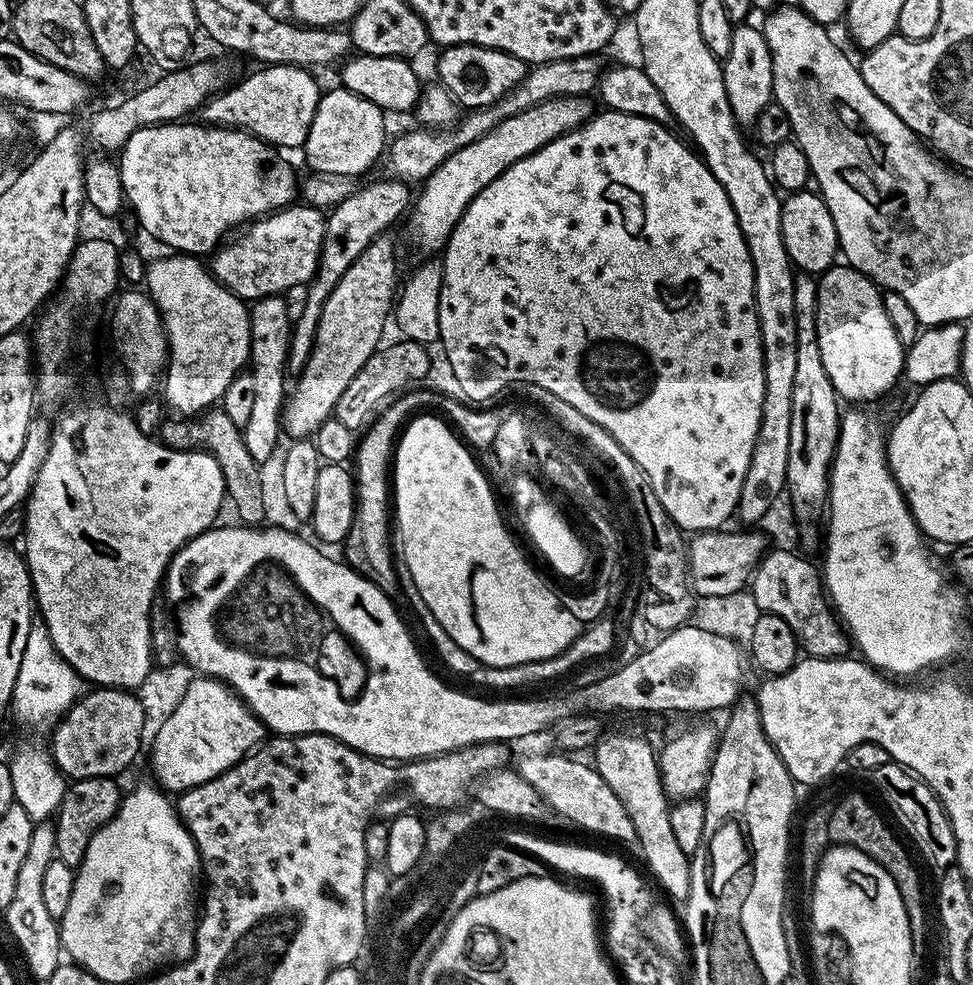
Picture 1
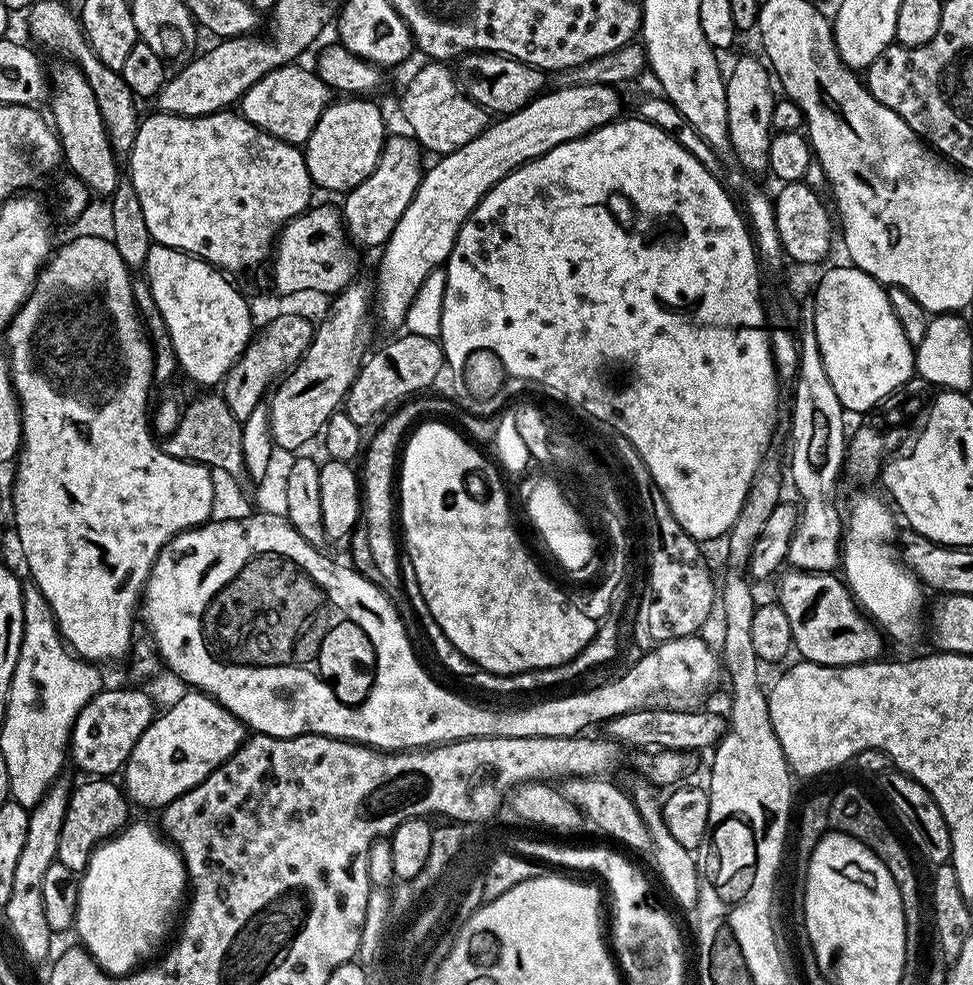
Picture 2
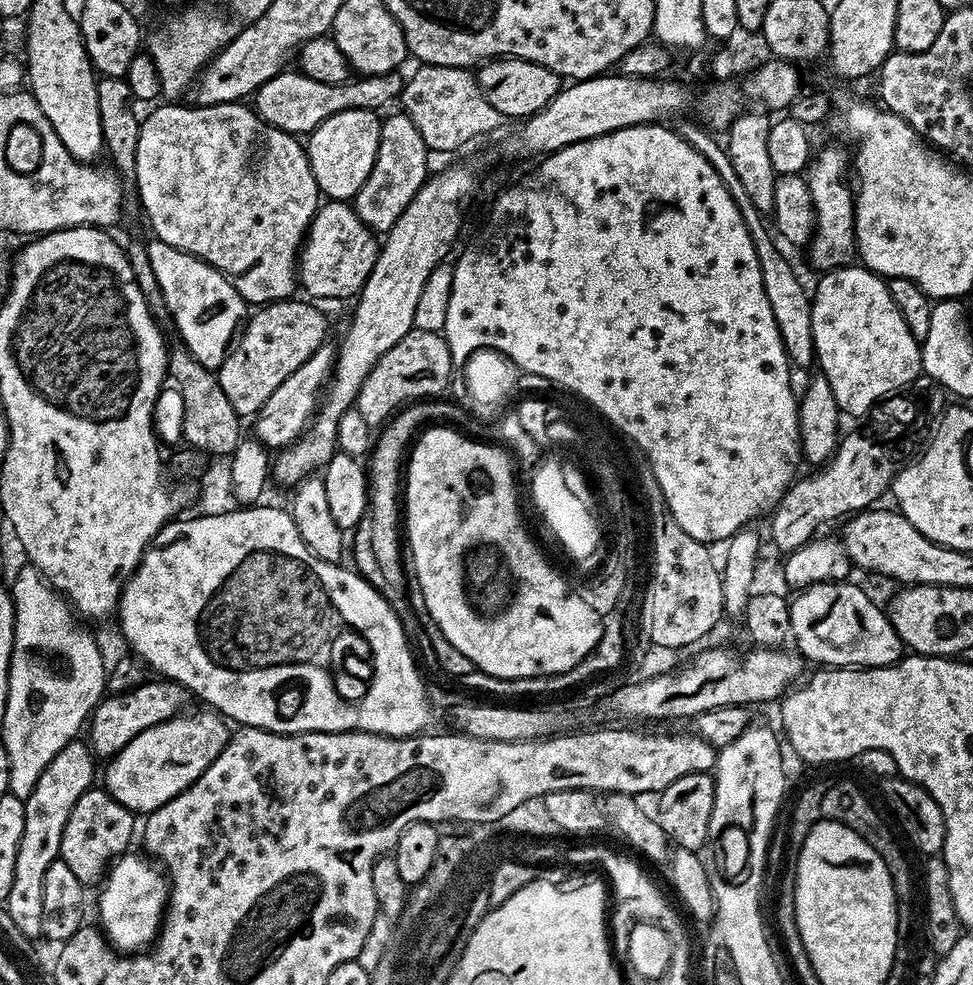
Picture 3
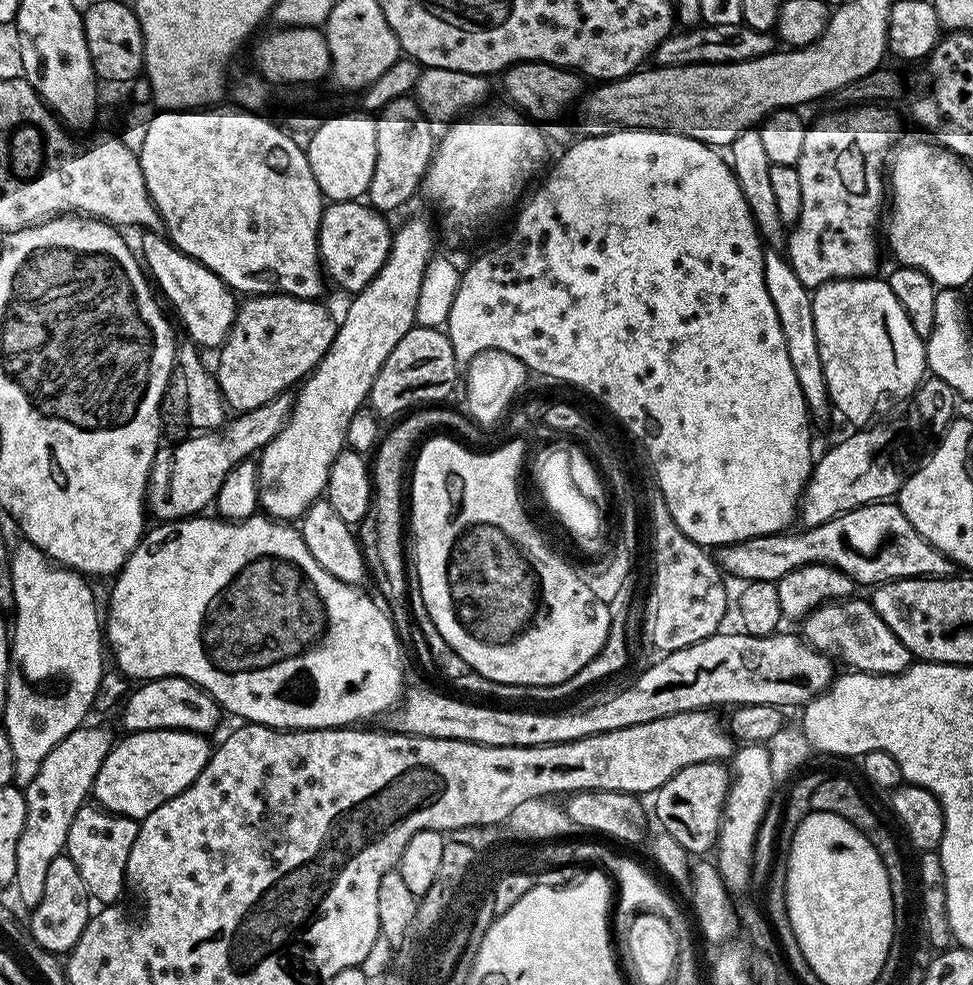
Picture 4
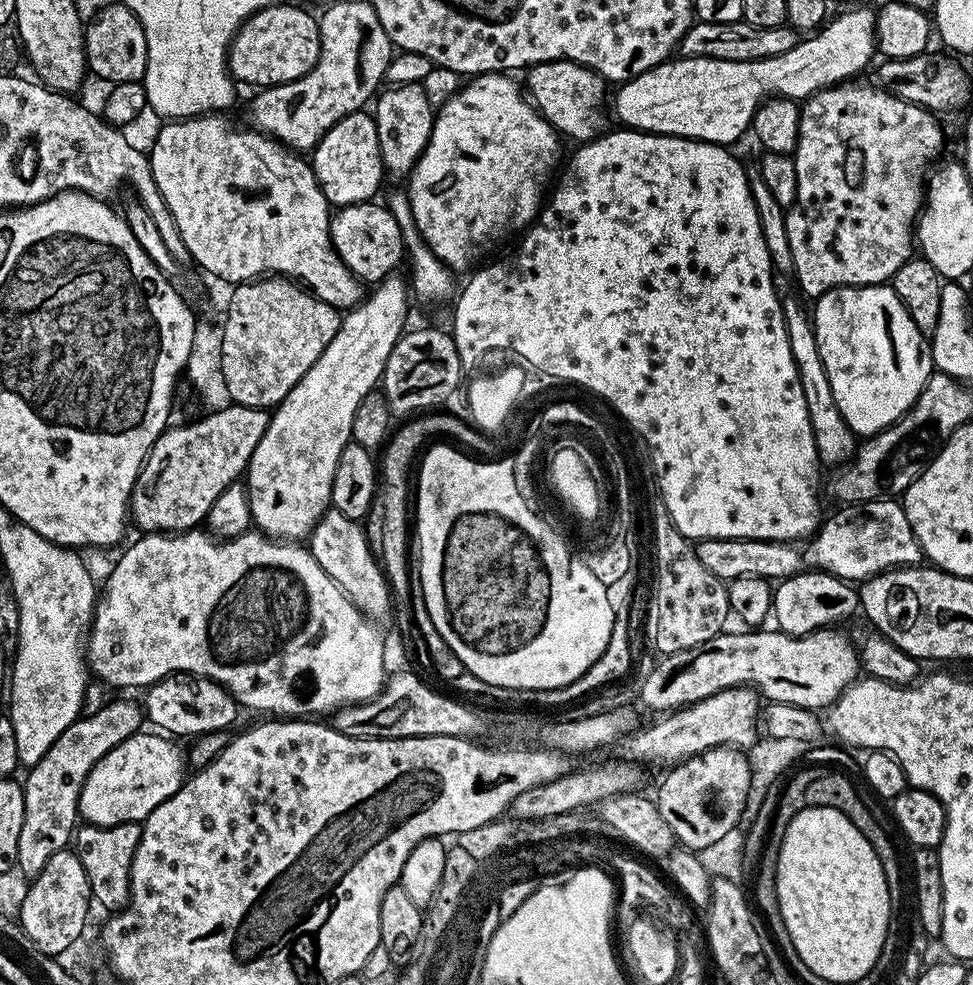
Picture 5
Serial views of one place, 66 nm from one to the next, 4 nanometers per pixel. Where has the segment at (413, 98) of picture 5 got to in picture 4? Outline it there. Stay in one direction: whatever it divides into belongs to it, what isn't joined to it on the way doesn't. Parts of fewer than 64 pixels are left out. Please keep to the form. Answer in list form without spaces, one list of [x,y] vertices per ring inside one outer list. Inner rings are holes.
[[[411,95],[394,96],[392,101],[375,113],[376,121],[376,157],[374,174],[366,200],[381,214],[389,214],[400,208],[412,195],[421,191],[428,165],[432,162],[432,153],[436,151],[437,137],[432,137],[434,125],[424,116],[423,110]]]

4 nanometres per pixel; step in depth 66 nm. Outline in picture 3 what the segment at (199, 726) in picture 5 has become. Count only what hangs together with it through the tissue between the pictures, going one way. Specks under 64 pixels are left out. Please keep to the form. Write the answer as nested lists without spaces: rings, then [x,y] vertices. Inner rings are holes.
[[[159,682],[139,684],[134,690],[109,695],[100,701],[100,705],[92,711],[90,723],[86,728],[86,740],[90,745],[93,757],[111,758],[117,756],[134,737],[142,734],[142,730],[150,730],[150,726],[158,726],[185,711],[185,689],[175,682]]]

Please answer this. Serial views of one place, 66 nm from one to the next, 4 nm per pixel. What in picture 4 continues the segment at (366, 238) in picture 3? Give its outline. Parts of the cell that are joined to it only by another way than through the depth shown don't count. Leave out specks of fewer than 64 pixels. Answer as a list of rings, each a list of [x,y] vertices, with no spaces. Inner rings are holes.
[[[338,200],[325,207],[320,219],[318,250],[320,263],[327,279],[332,280],[348,294],[361,292],[382,270],[392,249],[393,229],[383,215],[360,200]]]

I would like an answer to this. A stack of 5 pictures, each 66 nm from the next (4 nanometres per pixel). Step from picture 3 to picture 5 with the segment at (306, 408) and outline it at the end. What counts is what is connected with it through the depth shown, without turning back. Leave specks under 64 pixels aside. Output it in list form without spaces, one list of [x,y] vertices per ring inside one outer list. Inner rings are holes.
[[[234,403],[206,415],[177,428],[165,428],[149,450],[130,501],[131,523],[137,524],[141,533],[175,534],[199,529],[208,519],[214,498],[247,473],[250,458],[258,442],[262,442],[270,419],[263,408]]]

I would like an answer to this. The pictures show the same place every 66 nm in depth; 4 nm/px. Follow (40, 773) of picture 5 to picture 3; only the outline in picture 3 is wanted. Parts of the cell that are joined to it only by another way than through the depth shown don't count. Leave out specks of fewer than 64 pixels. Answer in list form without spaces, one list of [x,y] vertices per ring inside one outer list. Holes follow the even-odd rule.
[[[83,739],[71,740],[54,762],[42,770],[42,778],[38,778],[32,793],[23,800],[24,833],[18,846],[18,862],[14,862],[14,882],[10,885],[6,907],[14,925],[28,938],[39,937],[42,933],[42,882],[46,878],[46,870],[50,870],[50,862],[60,859],[62,830],[66,830],[74,802],[82,798],[86,789],[93,787],[95,763],[91,747]]]

